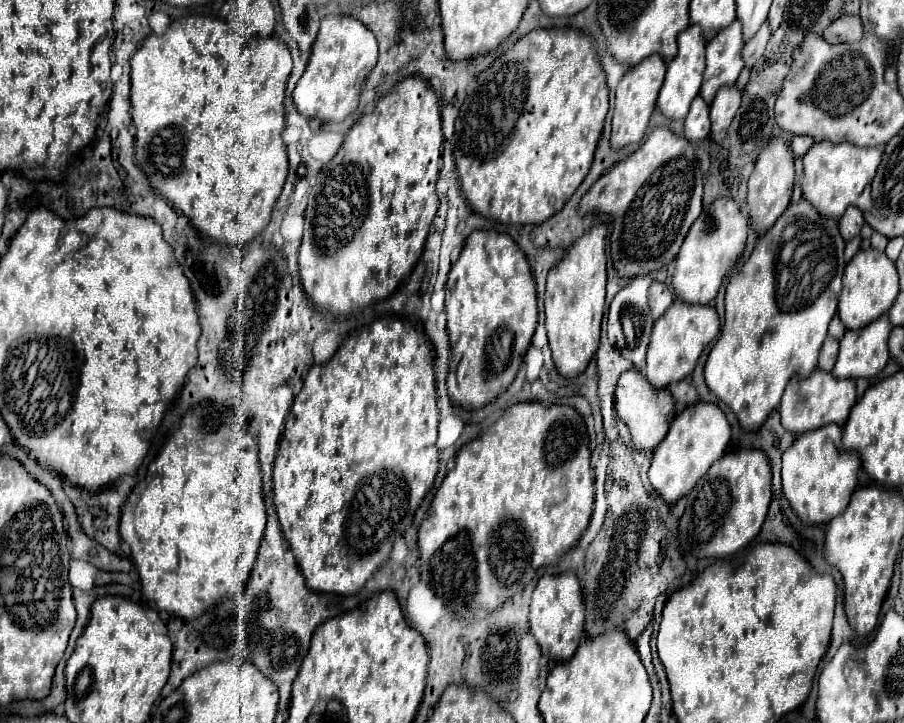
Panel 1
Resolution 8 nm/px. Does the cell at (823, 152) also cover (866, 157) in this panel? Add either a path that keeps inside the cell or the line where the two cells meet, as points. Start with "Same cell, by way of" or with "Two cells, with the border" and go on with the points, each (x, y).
Same cell, by way of (845, 154)

